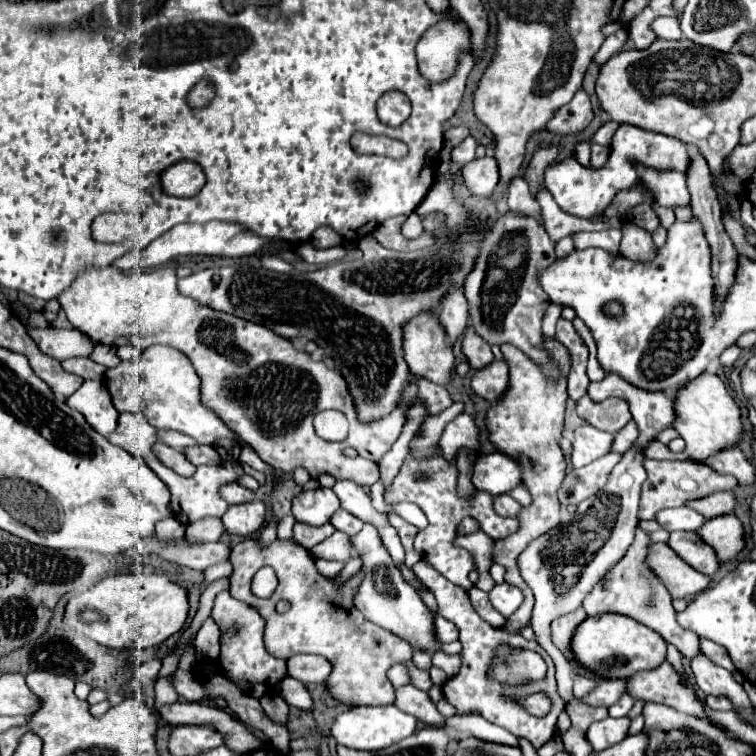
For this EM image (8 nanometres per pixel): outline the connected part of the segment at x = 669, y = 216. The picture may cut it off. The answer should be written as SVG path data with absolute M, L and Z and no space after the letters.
M653 202L653 210L657 212L657 216L659 216L663 228L669 228L669 224L675 222L675 214L673 214L671 208L663 208L663 206L657 206L657 204Z

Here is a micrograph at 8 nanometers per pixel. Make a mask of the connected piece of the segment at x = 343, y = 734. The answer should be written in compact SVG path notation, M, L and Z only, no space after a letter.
M395 704L389 706L359 706L359 708L351 708L345 714L339 714L331 734L333 738L341 744L341 742L357 742L351 748L357 750L381 750L381 748L389 748L397 742L401 742L403 738L407 738L409 734L415 732L415 724L417 720L405 712L401 712Z

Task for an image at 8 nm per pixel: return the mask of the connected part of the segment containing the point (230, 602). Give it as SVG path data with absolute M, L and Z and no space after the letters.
M227 590L219 592L215 596L215 604L213 604L213 612L211 616L215 618L215 622L221 628L221 666L223 672L235 680L239 686L243 686L241 690L261 698L267 692L267 684L269 686L277 686L285 676L287 676L287 666L285 660L279 660L271 654L267 654L265 644L263 644L263 628L265 628L265 620L261 618L261 614L257 614L257 610L253 610L251 606L247 606L241 600L235 600Z

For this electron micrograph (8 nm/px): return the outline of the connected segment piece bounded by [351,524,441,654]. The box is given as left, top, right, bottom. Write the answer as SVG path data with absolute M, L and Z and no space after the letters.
M363 524L363 530L355 534L351 542L353 542L353 554L363 556L363 570L365 570L365 580L359 588L359 594L355 596L355 608L359 608L361 614L373 624L397 634L399 638L405 638L405 642L409 642L415 650L425 650L429 654L437 652L441 644L437 642L437 636L433 634L435 614L425 606L417 590L409 582L403 580L389 552L381 544L375 526Z

